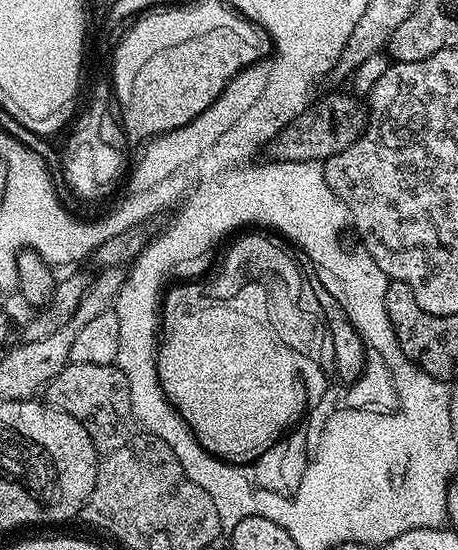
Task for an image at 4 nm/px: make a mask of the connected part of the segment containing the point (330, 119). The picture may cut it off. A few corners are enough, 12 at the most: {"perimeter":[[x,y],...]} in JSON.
{"perimeter":[[356,94],[316,100],[267,145],[278,163],[315,163],[364,133]]}

